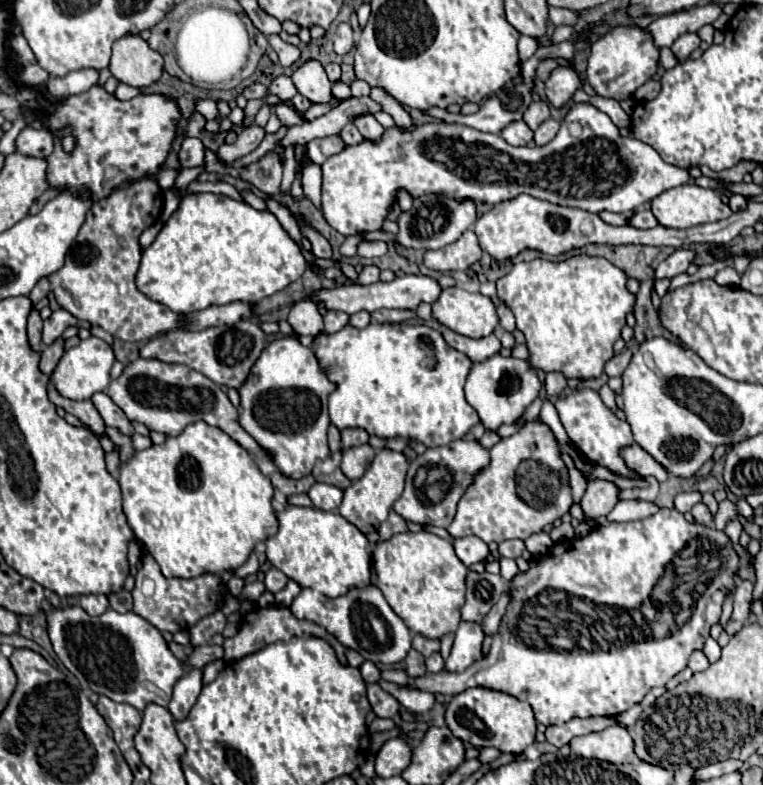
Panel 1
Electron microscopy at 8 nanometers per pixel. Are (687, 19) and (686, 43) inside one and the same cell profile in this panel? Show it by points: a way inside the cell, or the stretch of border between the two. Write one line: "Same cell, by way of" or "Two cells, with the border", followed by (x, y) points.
Two cells, with the border (671, 47), (672, 44), (682, 34), (685, 34), (686, 32), (698, 33)

